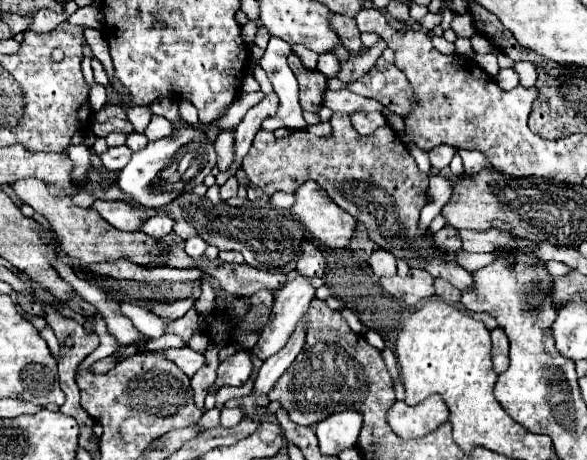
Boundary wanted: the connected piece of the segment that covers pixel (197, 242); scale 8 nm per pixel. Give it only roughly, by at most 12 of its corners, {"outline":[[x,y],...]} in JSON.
{"outline":[[199,237],[185,241],[185,253],[189,257],[201,257],[207,243]]}

